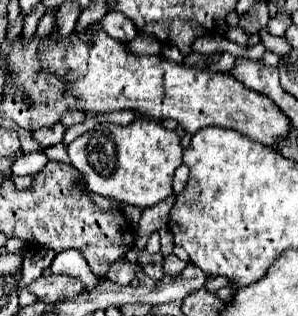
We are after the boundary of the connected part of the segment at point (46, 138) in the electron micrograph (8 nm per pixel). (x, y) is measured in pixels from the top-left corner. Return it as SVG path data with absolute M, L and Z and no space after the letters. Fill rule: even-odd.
M55 124L55 126L51 126L51 128L35 130L35 132L33 132L33 138L35 138L39 144L43 144L45 148L49 148L49 146L55 146L55 144L63 142L65 130L67 130L67 128L65 128L63 124Z

